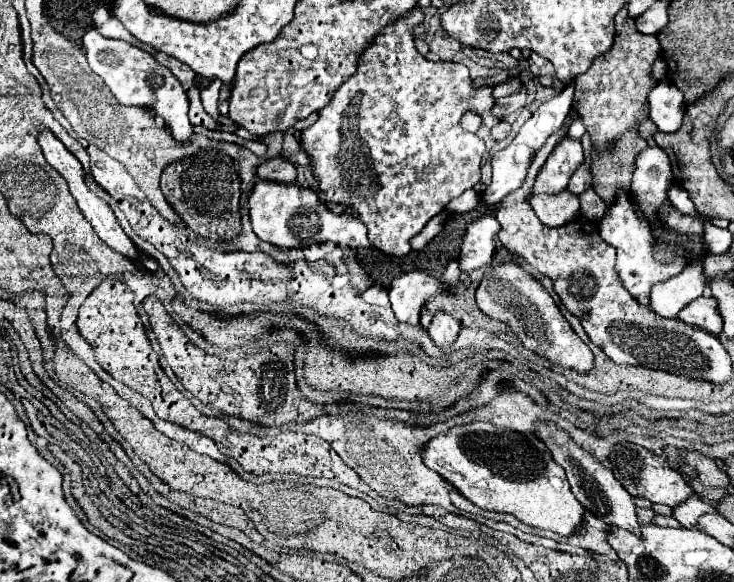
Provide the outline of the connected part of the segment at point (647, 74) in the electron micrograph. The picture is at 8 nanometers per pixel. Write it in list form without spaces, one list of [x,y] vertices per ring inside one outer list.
[[[620,9],[614,21],[614,47],[606,55],[598,57],[586,73],[574,79],[576,95],[572,107],[582,117],[584,127],[590,133],[592,147],[598,153],[608,149],[628,129],[634,127],[642,139],[650,139],[658,133],[658,127],[644,113],[644,105],[648,103],[648,93],[658,85],[658,81],[652,77],[652,65],[662,55],[662,47],[656,35],[644,35],[636,29],[634,17],[628,15],[628,9]]]

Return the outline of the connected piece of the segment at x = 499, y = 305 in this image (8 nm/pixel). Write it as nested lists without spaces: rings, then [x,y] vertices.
[[[514,263],[490,267],[476,289],[476,303],[488,317],[506,323],[528,351],[576,373],[586,373],[594,367],[594,355],[588,345],[574,333],[550,293],[522,267]]]

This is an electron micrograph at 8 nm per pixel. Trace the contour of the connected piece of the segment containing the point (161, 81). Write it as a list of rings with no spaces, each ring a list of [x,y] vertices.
[[[96,29],[86,31],[82,43],[90,69],[102,77],[118,103],[152,109],[154,115],[164,119],[166,127],[178,143],[190,143],[190,137],[194,135],[194,125],[188,121],[188,97],[182,89],[182,83],[166,67],[156,63],[148,51],[120,39],[102,37]]]

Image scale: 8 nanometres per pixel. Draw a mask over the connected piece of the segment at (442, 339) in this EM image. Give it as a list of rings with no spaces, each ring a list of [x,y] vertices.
[[[438,311],[428,327],[428,333],[434,341],[436,347],[440,347],[442,351],[448,351],[452,347],[452,343],[456,341],[460,331],[460,323],[456,323],[456,319],[452,319],[450,315]]]

